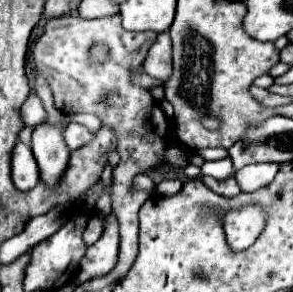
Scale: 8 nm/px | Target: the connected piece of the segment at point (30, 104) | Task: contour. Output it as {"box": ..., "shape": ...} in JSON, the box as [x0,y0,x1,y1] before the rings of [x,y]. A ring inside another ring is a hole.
{"box":[22,94,46,126],"shape":[[[30,94],[22,104],[22,120],[26,126],[36,126],[46,122],[46,110],[42,106],[42,100],[36,94]]]}

